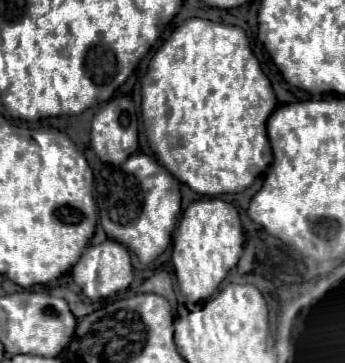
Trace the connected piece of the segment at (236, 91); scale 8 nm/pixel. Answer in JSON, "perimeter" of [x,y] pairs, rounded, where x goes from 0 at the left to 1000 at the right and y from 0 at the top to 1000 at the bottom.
{"perimeter":[[[571,47],[530,58],[443,152],[409,229],[409,322],[432,399],[455,444],[565,532],[693,532],[780,463],[791,427],[768,339],[803,295],[803,273],[699,74]]]}

